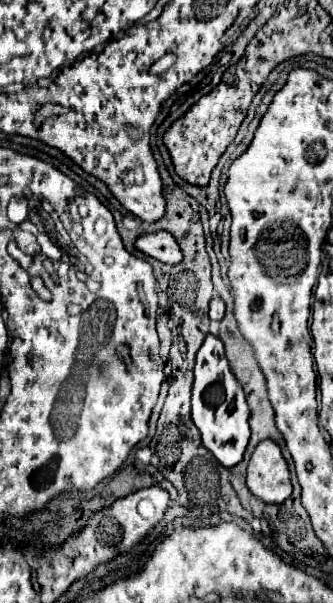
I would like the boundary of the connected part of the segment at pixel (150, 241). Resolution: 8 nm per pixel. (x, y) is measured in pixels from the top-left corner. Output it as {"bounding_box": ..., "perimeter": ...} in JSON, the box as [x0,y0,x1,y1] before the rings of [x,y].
{"bounding_box":[136,232,182,264],"perimeter":[[[156,232],[156,234],[142,234],[136,240],[136,248],[164,264],[178,264],[182,260],[180,246],[170,232]]]}

